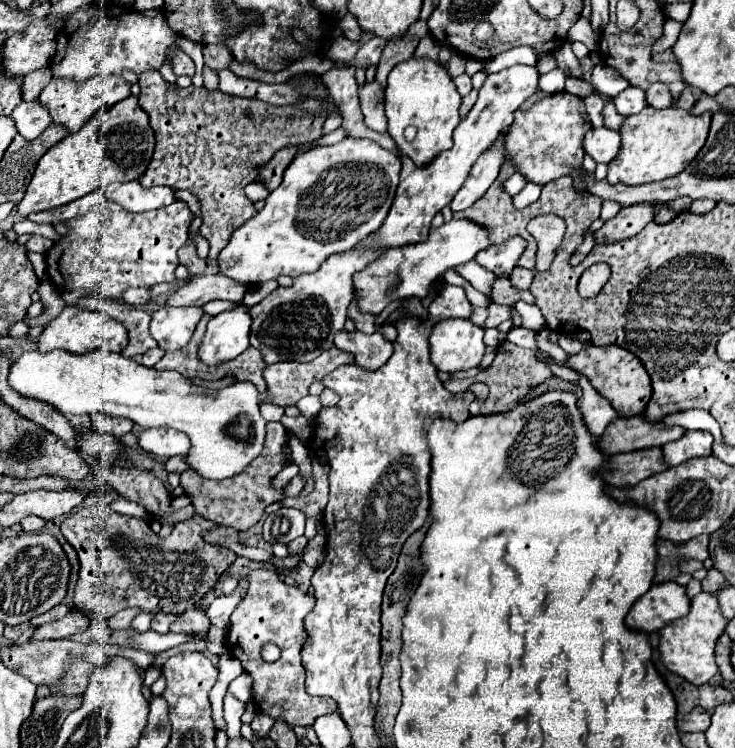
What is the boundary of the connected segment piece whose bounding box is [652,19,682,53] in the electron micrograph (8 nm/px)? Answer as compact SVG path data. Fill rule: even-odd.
M666 19L666 23L664 23L664 31L662 31L662 37L656 39L652 53L662 53L662 51L670 49L670 47L676 43L676 39L678 39L680 27L682 27L682 23L672 21L672 19Z

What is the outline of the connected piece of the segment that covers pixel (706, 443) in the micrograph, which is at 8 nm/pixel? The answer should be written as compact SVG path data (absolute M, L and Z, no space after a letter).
M686 431L678 441L662 447L662 459L666 465L680 465L692 457L712 455L712 435L708 431Z

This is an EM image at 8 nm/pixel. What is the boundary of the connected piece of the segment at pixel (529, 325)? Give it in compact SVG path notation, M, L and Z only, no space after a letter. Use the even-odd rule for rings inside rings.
M519 301L514 305L514 307L518 314L522 317L521 327L532 331L539 331L544 328L544 325L546 325L542 314L540 311L537 311L538 308L535 308L533 305ZM533 308L535 308L535 311L533 311Z

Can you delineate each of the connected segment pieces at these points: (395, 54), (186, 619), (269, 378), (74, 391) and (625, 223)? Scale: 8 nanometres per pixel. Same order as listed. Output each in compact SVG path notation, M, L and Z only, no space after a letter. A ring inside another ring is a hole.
M404 37L398 41L388 41L388 45L382 51L382 57L378 61L378 69L376 69L376 81L386 85L386 77L392 71L392 67L396 67L398 63L410 59L414 55L414 49L418 45L418 37Z
M192 609L192 611L186 611L184 615L180 615L180 617L174 621L172 627L170 627L170 631L172 631L172 633L204 631L204 635L206 635L206 633L208 633L208 627L210 627L210 623L208 623L206 613L204 613L204 611L198 611L198 609Z
M338 347L328 349L326 353L322 353L318 359L314 359L312 363L296 363L296 361L288 361L288 363L274 363L268 365L264 369L264 379L266 379L266 395L260 397L260 403L274 403L278 407L288 407L288 405L296 405L304 395L308 395L308 387L314 381L322 381L328 373L332 373L336 367L340 365L348 365L354 363L352 353L344 353Z
M28 351L22 353L14 363L12 363L12 373L8 375L8 383L20 391L22 395L40 399L62 411L64 415L92 415L96 411L106 411L110 415L120 415L126 417L140 427L172 427L178 431L184 431L190 437L192 449L187 453L186 463L190 465L192 471L196 471L204 479L228 479L232 475L242 473L260 453L264 447L264 437L266 437L266 421L260 415L258 409L258 391L252 387L252 383L234 383L224 389L212 391L204 389L198 385L192 385L186 377L182 377L176 371L156 371L148 369L134 359L126 359L118 353L110 351L92 351L84 355L72 355L66 351L52 351L48 355L40 351ZM248 419L250 423L250 435L246 441L238 441L232 437L232 427L240 421Z
M638 203L624 207L614 219L606 221L602 229L594 233L594 245L608 245L608 243L618 243L622 239L630 239L638 235L648 221L654 219L656 205L652 203Z

